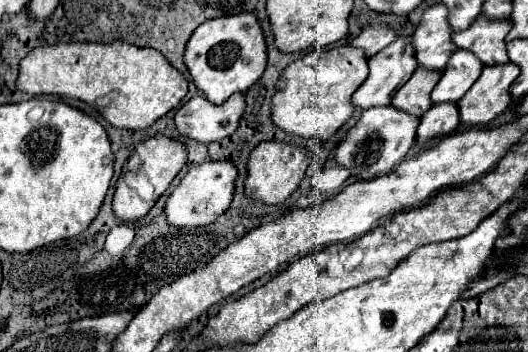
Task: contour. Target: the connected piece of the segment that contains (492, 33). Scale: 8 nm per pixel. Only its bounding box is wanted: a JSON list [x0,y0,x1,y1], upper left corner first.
[452,17,510,65]

